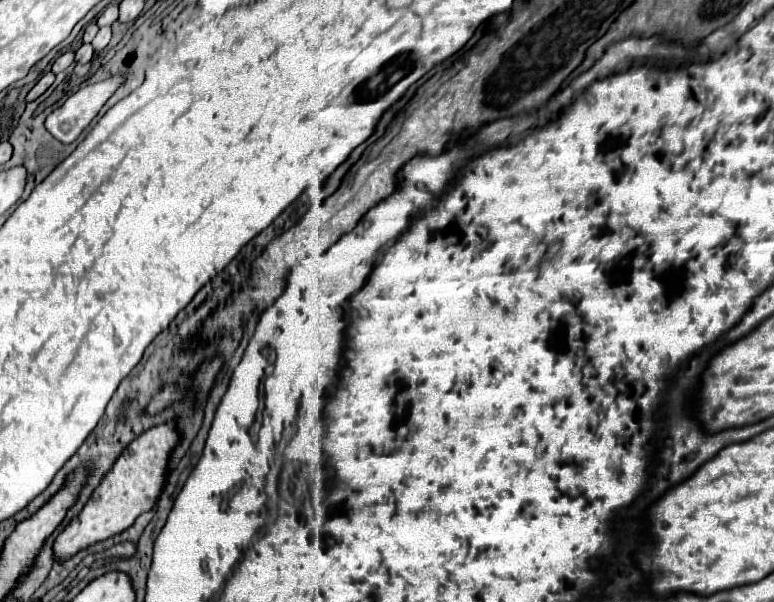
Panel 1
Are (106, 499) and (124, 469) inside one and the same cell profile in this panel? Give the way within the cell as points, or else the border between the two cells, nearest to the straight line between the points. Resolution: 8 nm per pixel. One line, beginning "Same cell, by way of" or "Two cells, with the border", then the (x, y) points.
Same cell, by way of (109, 494)

